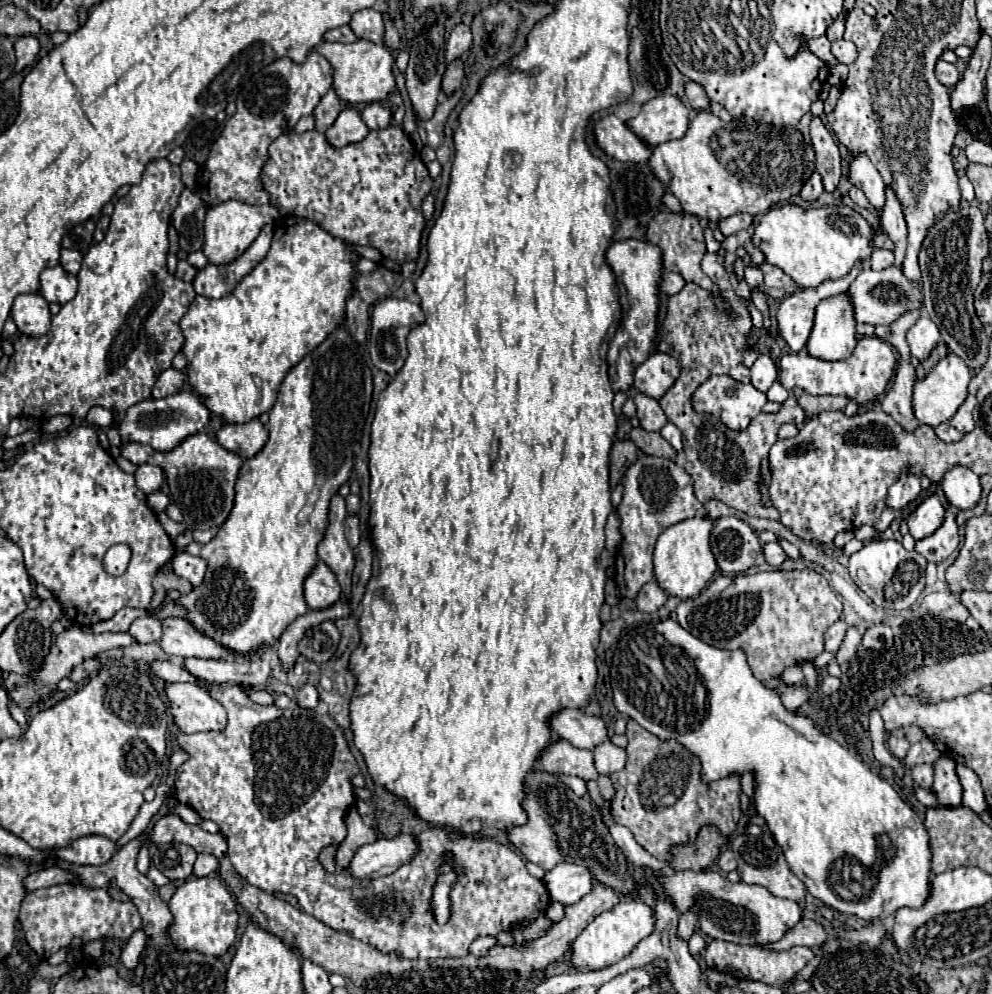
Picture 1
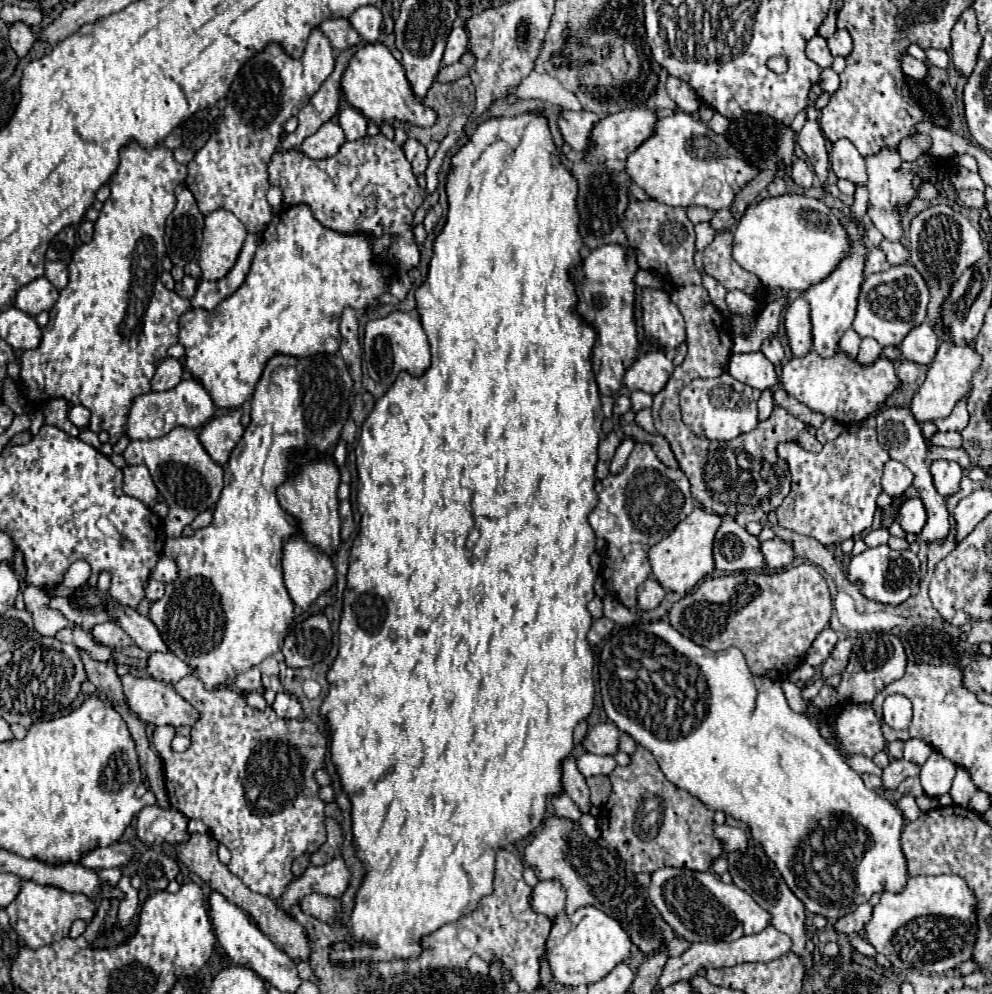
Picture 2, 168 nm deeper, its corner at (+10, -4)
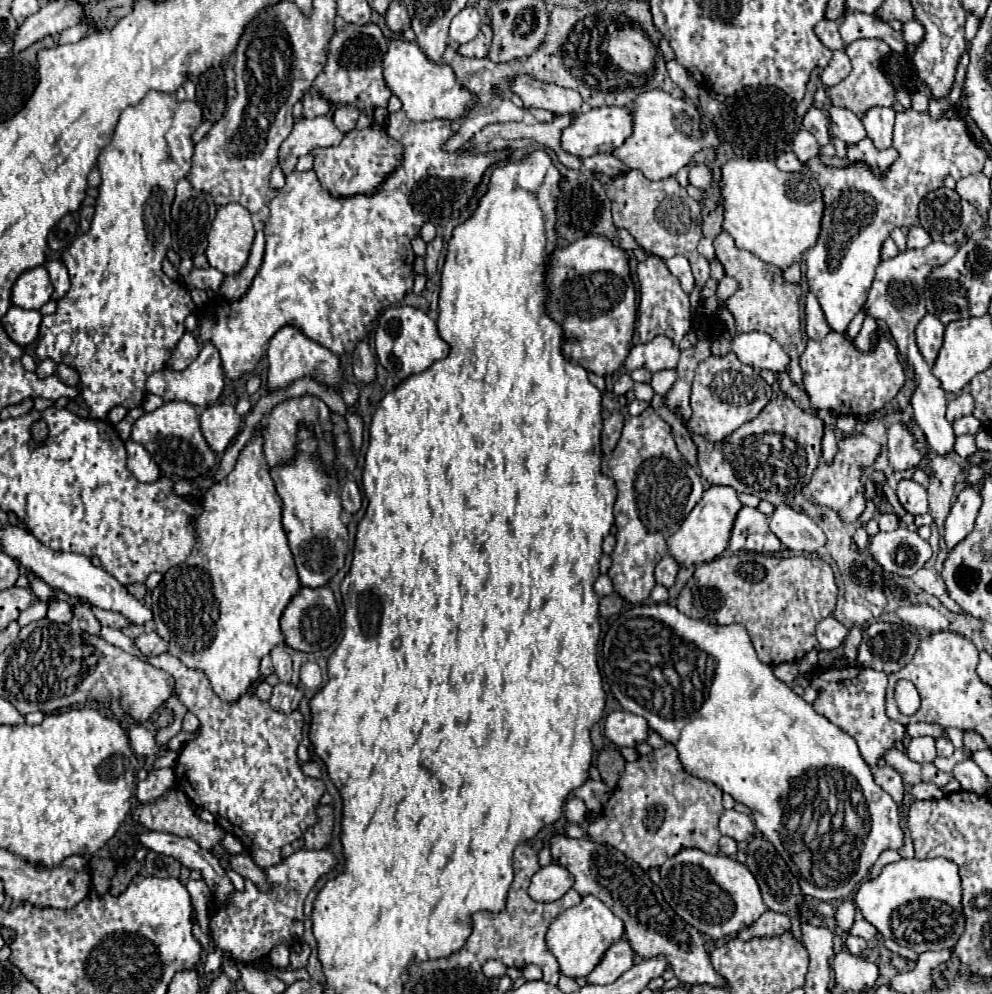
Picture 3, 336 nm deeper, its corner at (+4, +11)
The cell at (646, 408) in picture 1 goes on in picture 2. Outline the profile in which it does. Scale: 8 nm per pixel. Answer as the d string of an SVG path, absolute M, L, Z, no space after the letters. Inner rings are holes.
M631 392L631 410L637 414L645 408L651 408L651 402L653 402L653 396L651 394L645 394L645 392Z

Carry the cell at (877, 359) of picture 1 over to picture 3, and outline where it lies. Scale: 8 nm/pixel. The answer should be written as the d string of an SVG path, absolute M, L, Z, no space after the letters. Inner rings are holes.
M835 331L821 341L809 339L801 355L801 369L803 387L811 399L811 409L829 409L837 415L861 415L861 411L875 413L883 409L905 381L897 347L887 337L879 337L867 353L859 351L849 337Z

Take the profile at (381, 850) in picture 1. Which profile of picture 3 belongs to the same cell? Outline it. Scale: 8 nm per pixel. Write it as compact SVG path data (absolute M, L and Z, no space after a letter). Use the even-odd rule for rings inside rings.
M299 849L285 857L279 865L265 869L269 891L259 891L253 881L245 879L243 891L233 891L233 897L219 907L215 903L215 911L209 917L209 931L215 947L229 953L233 961L253 963L265 959L279 943L285 943L287 947L299 943L303 937L303 901L315 887L317 879L333 865L335 855L327 849Z

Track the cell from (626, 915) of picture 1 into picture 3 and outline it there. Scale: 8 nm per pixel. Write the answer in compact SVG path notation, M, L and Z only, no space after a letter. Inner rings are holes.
M587 895L583 901L571 909L565 909L559 917L553 919L553 923L547 929L547 949L555 955L561 973L567 977L587 977L593 967L601 961L603 953L609 949L609 945L623 937L623 921L613 915L613 911L601 903L597 897Z

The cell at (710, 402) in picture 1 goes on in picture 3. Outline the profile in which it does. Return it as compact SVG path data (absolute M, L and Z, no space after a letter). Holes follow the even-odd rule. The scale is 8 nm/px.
M735 353L719 357L711 355L697 367L697 375L691 387L693 413L689 419L689 427L693 429L693 433L709 441L723 441L745 421L755 419L761 413L761 409L769 403L769 399L771 399L771 387L753 367L741 363Z

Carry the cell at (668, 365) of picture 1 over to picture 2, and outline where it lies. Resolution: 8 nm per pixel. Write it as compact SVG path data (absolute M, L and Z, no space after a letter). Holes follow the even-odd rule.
M647 352L625 372L623 382L631 392L641 390L647 394L657 394L667 384L671 372L673 364L663 352Z

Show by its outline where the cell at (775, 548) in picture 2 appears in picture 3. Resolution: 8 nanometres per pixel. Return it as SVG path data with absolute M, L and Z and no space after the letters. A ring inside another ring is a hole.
M789 505L775 507L773 515L769 517L769 527L785 549L797 553L817 553L827 541L825 533L811 517Z

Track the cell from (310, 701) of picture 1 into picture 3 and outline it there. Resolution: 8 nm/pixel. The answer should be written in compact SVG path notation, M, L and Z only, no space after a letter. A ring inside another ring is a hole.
M277 683L273 687L273 695L269 699L271 707L277 711L295 711L299 701L303 697L303 691L291 683Z

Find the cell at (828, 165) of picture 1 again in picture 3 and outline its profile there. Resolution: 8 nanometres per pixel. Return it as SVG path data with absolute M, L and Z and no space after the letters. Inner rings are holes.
M809 107L805 117L803 117L803 127L817 137L819 145L827 145L831 141L831 137L829 137L829 119L821 109Z

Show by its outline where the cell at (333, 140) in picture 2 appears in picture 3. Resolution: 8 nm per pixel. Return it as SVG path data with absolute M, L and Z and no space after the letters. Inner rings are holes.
M313 117L313 119L299 119L291 131L291 135L279 147L279 167L283 175L295 171L297 159L311 149L317 147L335 147L341 143L345 135L333 125L329 117Z

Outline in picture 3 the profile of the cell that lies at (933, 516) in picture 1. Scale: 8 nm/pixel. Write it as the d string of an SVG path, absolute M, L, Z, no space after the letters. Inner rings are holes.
M903 479L897 485L897 497L901 501L901 505L911 513L911 515L921 515L929 511L927 505L927 491L915 483L913 479Z

